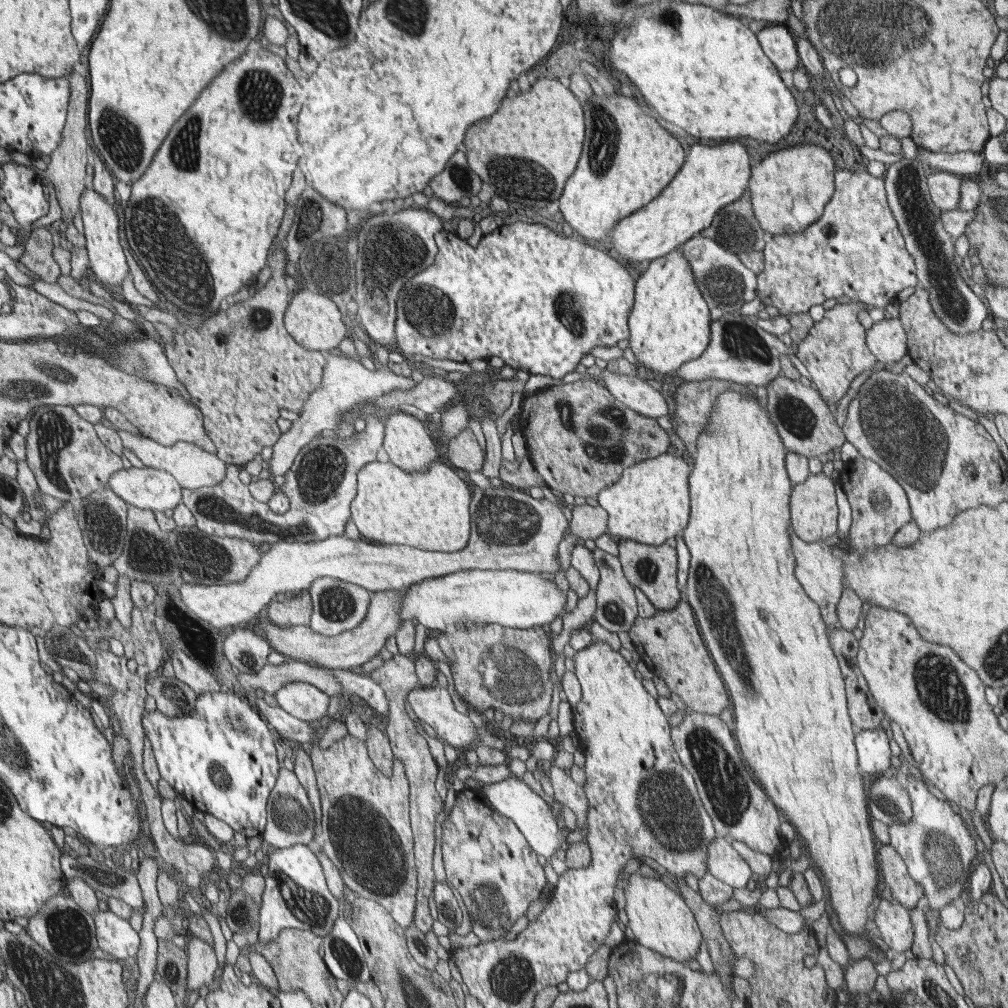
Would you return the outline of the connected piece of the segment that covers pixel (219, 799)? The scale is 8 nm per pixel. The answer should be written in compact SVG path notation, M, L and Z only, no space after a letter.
M205 692L198 694L197 704L190 715L168 717L158 709L146 710L141 722L148 733L160 776L184 796L190 808L223 820L244 836L261 836L266 826L266 802L278 778L278 758L274 738L266 722L260 720L258 712L254 712L250 704L246 704L244 716L244 702L236 698L235 692L231 692L230 696L220 692Z

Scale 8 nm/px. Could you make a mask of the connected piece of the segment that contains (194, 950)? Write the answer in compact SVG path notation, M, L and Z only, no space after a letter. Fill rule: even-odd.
M188 933L185 953L187 954L188 990L191 992L200 991L204 986L212 986L218 962L214 949L206 942Z

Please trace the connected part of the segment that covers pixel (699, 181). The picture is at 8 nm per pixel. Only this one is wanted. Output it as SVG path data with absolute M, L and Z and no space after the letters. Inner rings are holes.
M732 142L722 146L692 146L690 156L684 166L672 179L672 182L656 199L636 211L633 215L623 218L610 231L611 243L607 247L614 248L613 254L626 260L626 263L642 262L642 260L654 260L666 256L669 252L677 250L681 245L692 239L694 234L700 234L704 228L712 224L714 216L720 212L720 206L729 206L738 200L749 188L749 180L752 178L750 157L754 154L748 152L744 144Z

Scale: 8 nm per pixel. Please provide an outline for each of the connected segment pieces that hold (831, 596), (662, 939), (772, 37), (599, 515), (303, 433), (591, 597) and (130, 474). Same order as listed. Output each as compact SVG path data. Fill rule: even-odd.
M792 529L790 531L790 540L792 550L796 557L796 569L794 576L800 582L805 593L820 607L824 622L836 624L839 621L837 606L843 591L842 584L842 561L836 551L825 548L821 542L804 542Z
M639 873L627 875L627 884L624 888L626 897L626 914L628 914L628 927L634 932L634 940L646 949L661 953L664 957L683 963L696 958L696 952L702 942L700 928L690 912L687 904L670 890L667 880L644 877Z
M769 24L758 32L762 48L779 69L793 72L799 68L800 57L794 34L783 24Z
M574 506L571 507L572 520L570 520L570 533L561 542L561 562L562 568L560 572L555 574L554 582L556 587L563 592L567 592L570 587L568 580L564 578L566 570L570 569L571 552L575 544L583 538L584 540L596 539L607 532L608 514L606 510L600 506Z
M333 355L330 366L326 366L326 374L323 375L323 386L317 388L309 396L305 407L298 412L299 418L292 421L293 425L290 430L282 434L282 437L272 447L272 459L264 463L273 477L286 475L290 467L294 465L294 460L302 447L308 445L326 430L335 430L340 415L346 410L350 411L356 404L364 403L391 390L410 390L416 386L412 377L392 374L392 371L388 372L388 370L382 372L381 367L375 363L366 367L350 359L342 358L340 355Z
M596 589L589 591L588 595L579 599L578 604L571 612L562 616L563 627L561 633L554 637L554 652L556 655L564 651L573 631L588 628L594 621L597 607L596 599Z
M130 468L114 473L105 488L112 490L116 496L120 496L128 506L138 509L152 510L164 513L166 510L176 509L182 503L182 487L172 477L165 475L154 468Z

